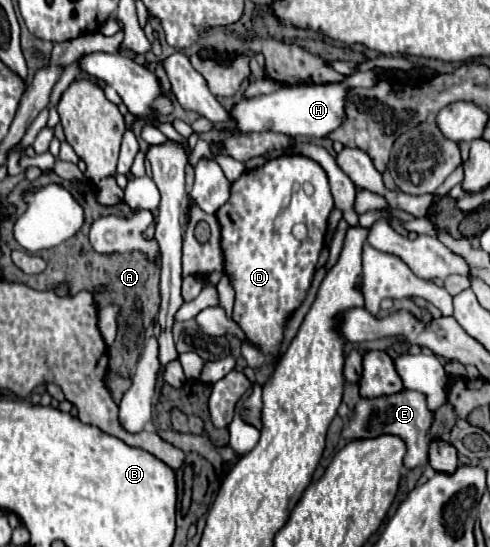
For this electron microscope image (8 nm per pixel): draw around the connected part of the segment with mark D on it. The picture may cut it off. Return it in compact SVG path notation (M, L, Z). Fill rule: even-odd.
M283 155L277 159L269 159L265 165L243 173L231 185L229 201L217 211L217 219L223 227L223 251L225 251L225 271L235 287L235 307L233 317L247 333L253 345L259 345L263 353L277 353L283 329L291 313L303 303L315 273L315 265L319 259L319 251L323 249L323 239L327 231L327 217L333 209L333 197L329 191L329 181L313 159L305 155ZM305 223L309 229L309 241L301 243L293 235L293 225Z

